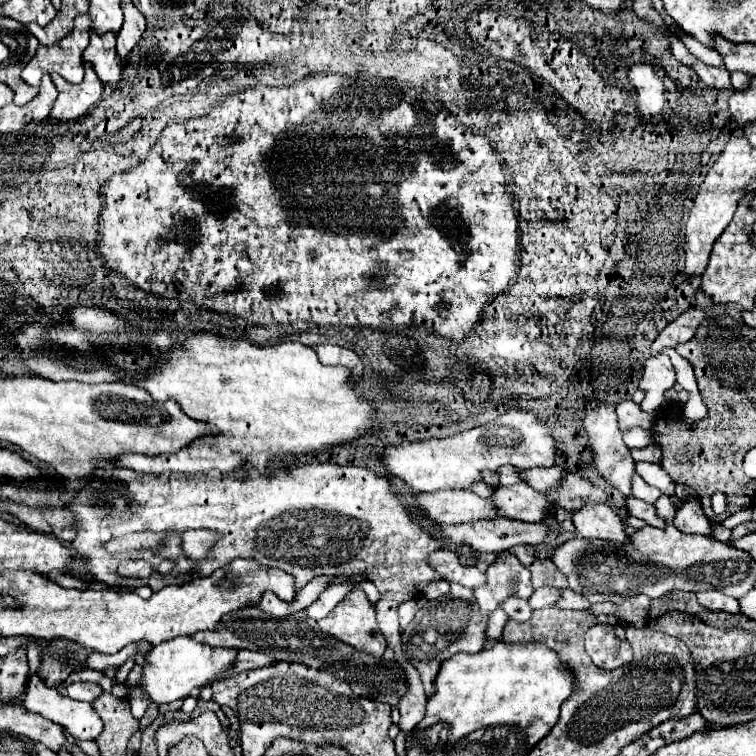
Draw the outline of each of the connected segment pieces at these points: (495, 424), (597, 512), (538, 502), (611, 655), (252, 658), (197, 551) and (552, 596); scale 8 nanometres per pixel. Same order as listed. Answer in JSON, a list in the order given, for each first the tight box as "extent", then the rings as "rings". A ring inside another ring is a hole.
[{"extent":[380,412,556,492],"rings":[[[516,412],[506,414],[498,420],[486,422],[478,428],[466,430],[456,436],[428,438],[428,440],[404,440],[398,446],[384,446],[380,460],[386,472],[400,478],[406,486],[418,492],[434,492],[448,488],[468,488],[470,482],[482,480],[480,472],[484,468],[496,470],[504,464],[518,468],[534,466],[554,466],[556,446],[550,436],[548,426],[540,424],[532,414]]]},{"extent":[572,498,624,542],"rings":[[[588,498],[582,500],[582,506],[572,512],[572,524],[578,536],[584,538],[602,538],[624,542],[624,522],[622,518],[604,502],[592,502]]]},{"extent":[488,484,552,522],"rings":[[[526,484],[498,486],[488,502],[494,506],[500,518],[506,516],[524,522],[540,522],[544,514],[552,508],[552,502],[548,502],[544,494],[532,490]]]},{"extent":[586,624,632,670],"rings":[[[594,624],[586,632],[586,652],[592,662],[604,670],[614,670],[632,660],[632,648],[628,642],[614,638],[612,624]]]},{"extent":[236,650,276,674],"rings":[[[240,650],[238,662],[236,662],[236,674],[244,672],[244,670],[256,670],[256,668],[262,668],[262,666],[270,666],[272,662],[276,662],[276,660],[272,660],[270,656],[250,652],[250,650]]]},{"extent":[182,530,218,560],"rings":[[[188,530],[182,536],[184,552],[192,560],[204,558],[206,556],[206,550],[208,550],[208,544],[212,544],[216,540],[218,540],[218,536],[214,532],[208,532],[208,530]]]},{"extent":[530,588,560,608],"rings":[[[538,588],[532,596],[530,596],[530,608],[544,608],[544,606],[554,606],[560,598],[560,590],[558,588]]]}]

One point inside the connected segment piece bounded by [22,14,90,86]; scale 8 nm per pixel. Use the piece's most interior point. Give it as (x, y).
(65, 58)

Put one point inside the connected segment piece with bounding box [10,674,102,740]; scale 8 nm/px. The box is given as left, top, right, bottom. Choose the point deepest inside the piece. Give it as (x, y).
(77, 717)

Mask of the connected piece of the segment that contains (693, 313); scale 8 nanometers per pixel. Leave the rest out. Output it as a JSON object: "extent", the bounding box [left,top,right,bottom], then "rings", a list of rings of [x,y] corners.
{"extent":[652,308,706,350],"rings":[[[688,308],[684,314],[680,314],[674,322],[670,322],[670,324],[658,334],[658,338],[654,340],[652,348],[662,350],[662,348],[666,348],[666,346],[674,348],[674,346],[680,344],[680,342],[688,342],[688,340],[694,336],[698,324],[700,324],[704,318],[706,318],[704,310],[700,310],[700,308]]]}

